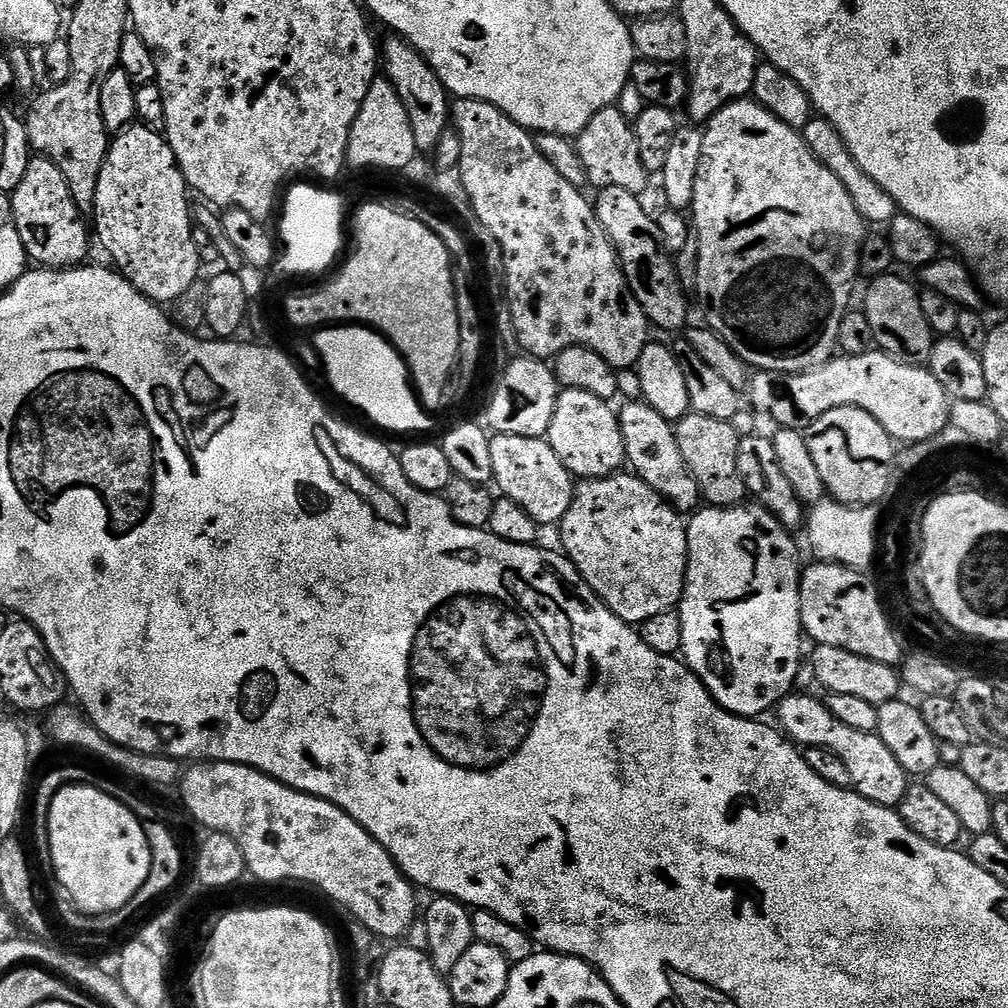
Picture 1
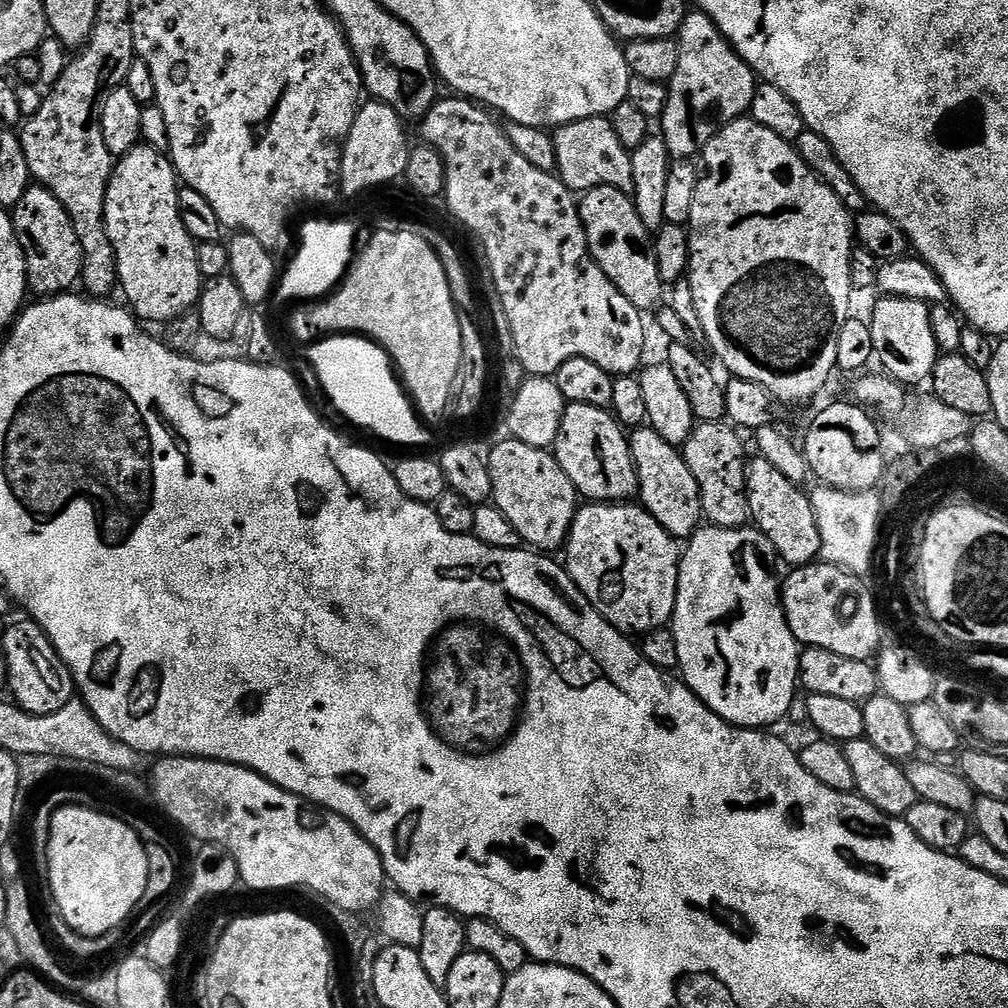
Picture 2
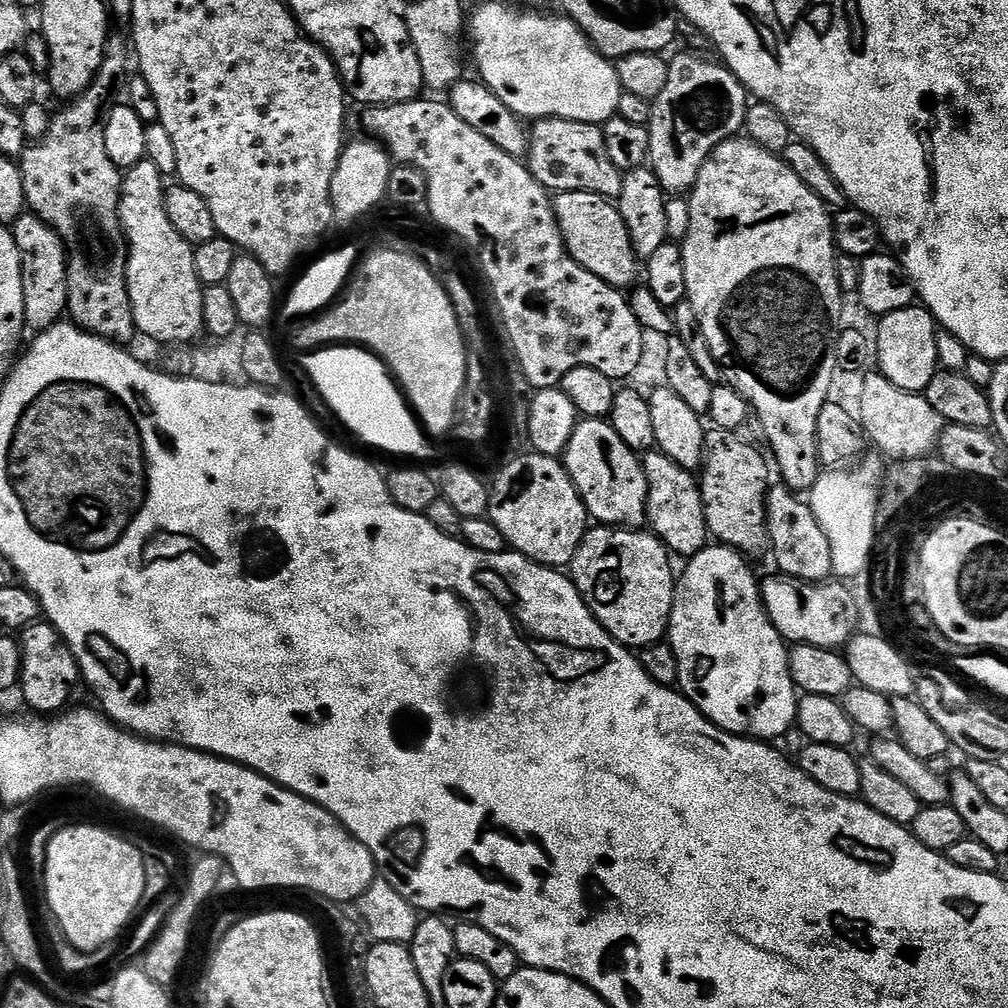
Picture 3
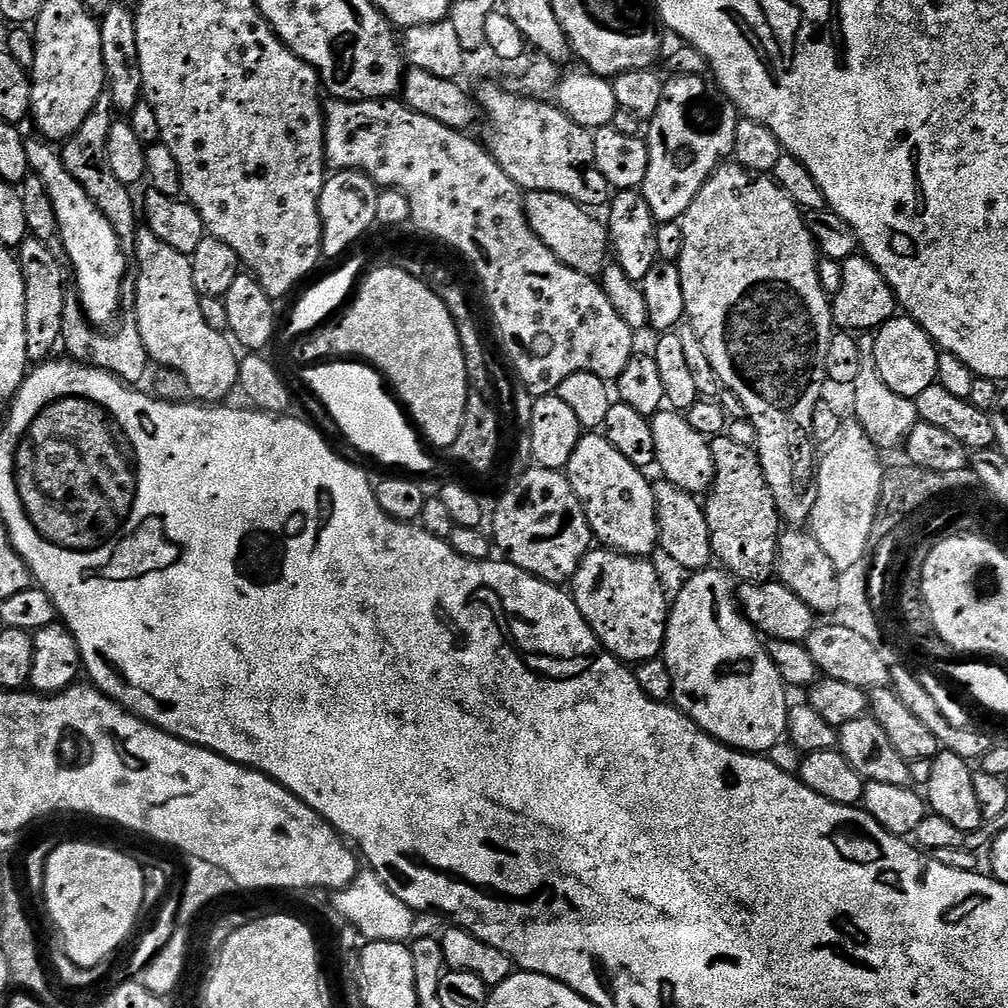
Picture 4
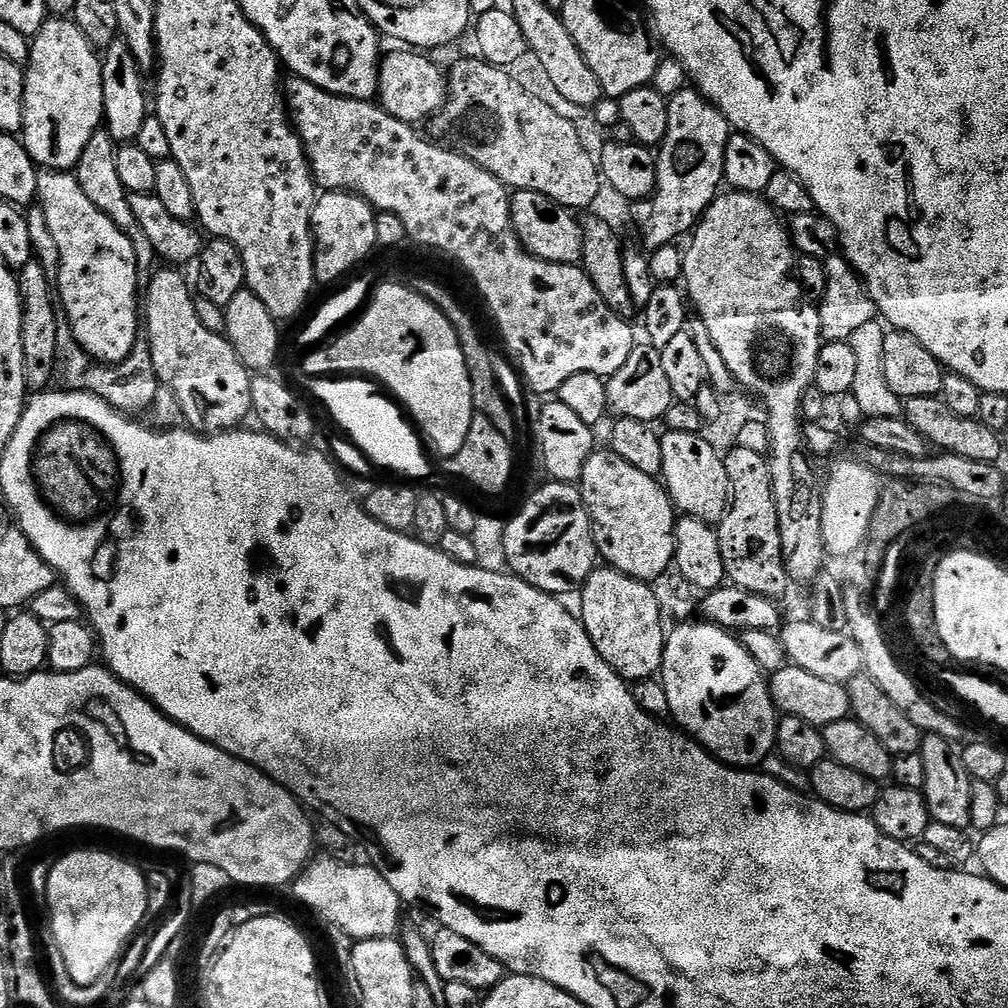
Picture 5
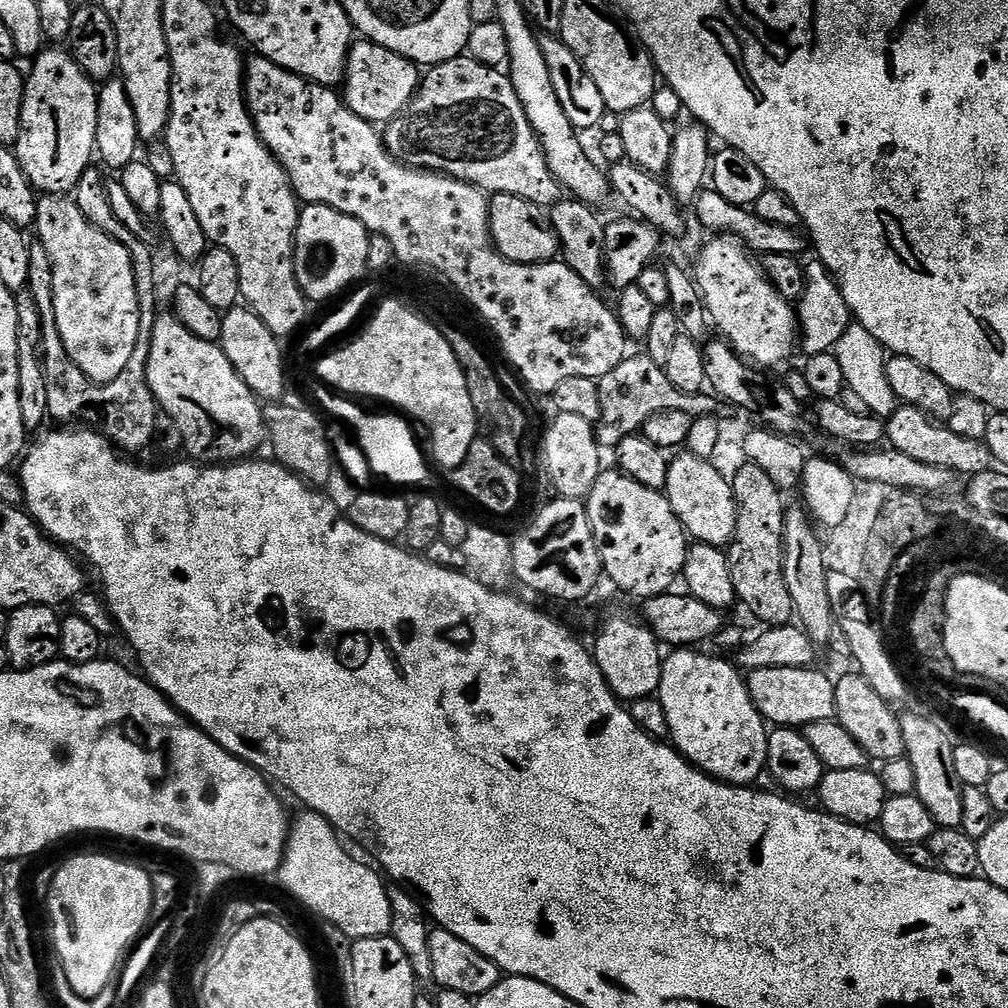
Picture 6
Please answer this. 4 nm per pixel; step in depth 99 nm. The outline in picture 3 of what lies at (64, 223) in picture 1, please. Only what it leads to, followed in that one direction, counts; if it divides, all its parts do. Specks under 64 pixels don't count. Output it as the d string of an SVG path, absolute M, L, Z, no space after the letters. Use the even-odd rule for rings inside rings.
M19 216L11 229L22 262L24 322L31 331L33 328L33 333L39 334L65 319L68 310L68 250L64 246L64 239L37 216Z

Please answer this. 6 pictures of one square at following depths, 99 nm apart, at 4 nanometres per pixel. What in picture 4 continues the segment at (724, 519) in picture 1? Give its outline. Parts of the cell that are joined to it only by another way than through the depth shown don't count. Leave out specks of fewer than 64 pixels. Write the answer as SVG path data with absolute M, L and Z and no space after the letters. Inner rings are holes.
M709 566L702 572L691 573L687 579L671 601L662 653L666 666L670 666L670 678L674 678L672 700L703 732L729 748L771 753L771 748L785 739L788 730L789 685L785 684L782 674L778 674L769 645L741 613L733 577L719 567Z

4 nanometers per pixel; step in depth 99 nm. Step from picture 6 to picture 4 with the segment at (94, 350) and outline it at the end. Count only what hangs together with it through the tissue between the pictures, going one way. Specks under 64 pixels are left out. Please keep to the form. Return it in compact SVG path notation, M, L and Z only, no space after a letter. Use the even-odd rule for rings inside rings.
M39 134L33 137L33 140L25 139L26 158L29 159L31 171L44 183L44 189L54 206L62 252L66 260L68 255L71 275L72 272L76 275L74 290L80 296L80 309L93 326L108 326L104 324L110 323L112 319L115 321L121 315L123 284L129 275L129 253L127 256L120 245L122 236L117 225L101 212L101 207L92 201L88 191L74 178L74 174L66 170L64 157L57 145Z

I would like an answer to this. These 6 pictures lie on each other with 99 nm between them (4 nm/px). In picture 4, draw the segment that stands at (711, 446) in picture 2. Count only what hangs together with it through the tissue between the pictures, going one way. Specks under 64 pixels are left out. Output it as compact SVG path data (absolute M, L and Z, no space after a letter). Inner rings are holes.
M728 434L715 437L711 445L716 478L704 513L712 531L712 555L737 581L771 581L780 555L782 521L774 494L770 494L770 482L762 474L762 462L755 447L736 442Z

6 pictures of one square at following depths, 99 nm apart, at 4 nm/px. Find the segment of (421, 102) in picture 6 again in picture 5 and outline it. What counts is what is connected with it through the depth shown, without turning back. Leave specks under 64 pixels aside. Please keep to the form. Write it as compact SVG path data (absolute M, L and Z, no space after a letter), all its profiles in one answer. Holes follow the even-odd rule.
M461 58L447 69L448 98L431 117L427 135L494 174L509 190L534 190L566 209L588 210L602 179L598 161L582 148L575 126L528 93L511 74L481 58Z

